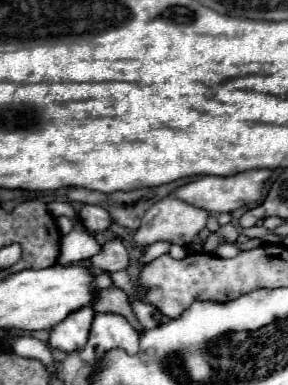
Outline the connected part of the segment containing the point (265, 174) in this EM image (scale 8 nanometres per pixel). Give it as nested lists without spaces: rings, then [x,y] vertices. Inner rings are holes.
[[[256,169],[256,171],[246,171],[246,173],[238,173],[238,175],[232,175],[232,177],[214,177],[214,175],[206,175],[206,177],[200,177],[198,181],[192,181],[192,183],[186,183],[182,185],[180,189],[176,189],[172,195],[190,203],[190,205],[196,205],[196,207],[202,207],[210,213],[230,213],[230,211],[236,211],[248,203],[256,203],[262,199],[262,191],[268,183],[268,179],[272,177],[272,171],[270,169]]]

